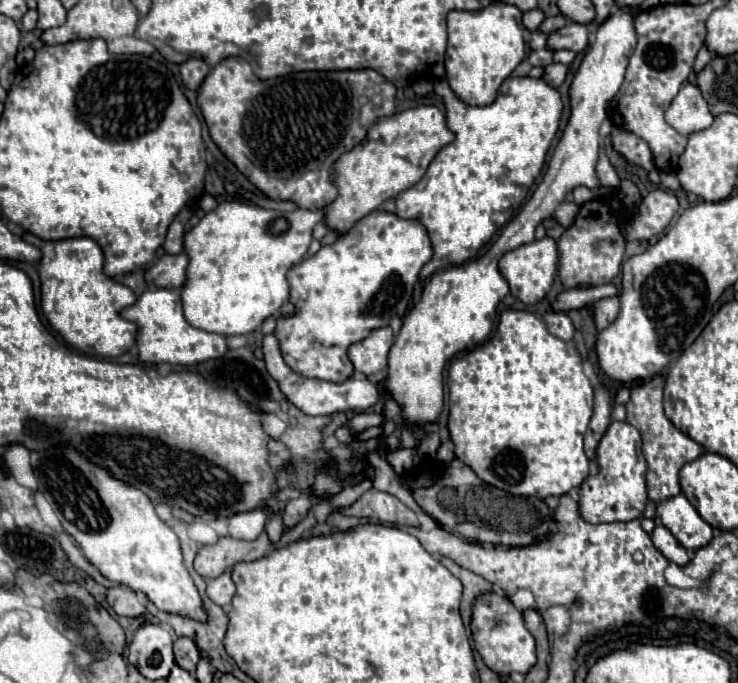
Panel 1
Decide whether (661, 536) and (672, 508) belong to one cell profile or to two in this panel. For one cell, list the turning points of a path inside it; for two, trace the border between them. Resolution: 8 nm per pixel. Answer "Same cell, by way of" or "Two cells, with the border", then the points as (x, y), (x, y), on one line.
Two cells, with the border (657, 519), (692, 554)

